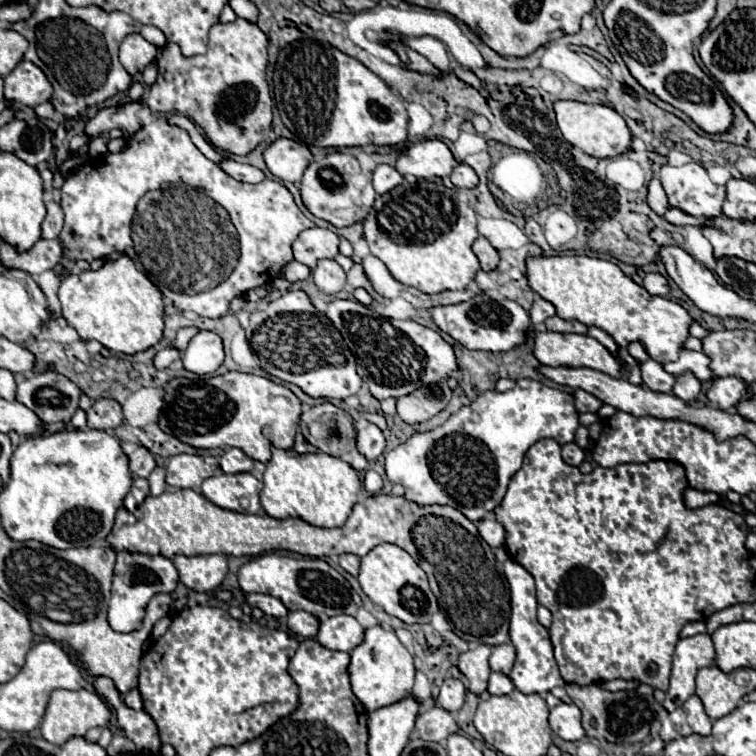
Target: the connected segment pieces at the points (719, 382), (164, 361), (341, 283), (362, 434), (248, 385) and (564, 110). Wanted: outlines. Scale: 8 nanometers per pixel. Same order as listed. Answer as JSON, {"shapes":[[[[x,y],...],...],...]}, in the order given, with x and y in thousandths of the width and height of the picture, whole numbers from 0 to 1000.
{"shapes":[[[[948,499],[940,507],[935,525],[940,533],[948,533],[948,538],[954,538],[956,544],[970,544],[975,541],[978,530],[985,530],[991,525],[991,520],[985,504],[978,504],[975,499]]],[[[224,456],[224,459],[213,462],[213,464],[205,470],[205,485],[208,485],[208,488],[218,488],[218,485],[224,485],[226,480],[231,480],[234,475],[239,475],[239,467],[237,467],[229,456]]],[[[427,343],[414,356],[414,372],[422,380],[422,385],[443,390],[446,385],[451,385],[456,380],[456,358],[451,356],[451,351],[446,345]]],[[[493,560],[472,570],[472,594],[485,604],[485,610],[496,610],[509,594],[509,578],[504,567]]],[[[298,493],[279,501],[250,504],[245,499],[231,499],[216,509],[216,541],[210,549],[210,565],[234,578],[237,583],[258,591],[258,594],[284,594],[284,591],[313,591],[327,604],[353,612],[358,607],[358,591],[385,594],[388,578],[396,570],[396,549],[398,549],[398,530],[374,509],[361,507],[353,499],[340,499],[332,493]]],[[[734,134],[731,147],[737,155],[737,168],[745,176],[745,181],[763,197],[771,197],[774,202],[803,210],[816,208],[821,202],[829,202],[835,197],[835,173],[827,165],[824,155],[813,149],[811,144],[800,139],[776,139],[766,134]]]]}

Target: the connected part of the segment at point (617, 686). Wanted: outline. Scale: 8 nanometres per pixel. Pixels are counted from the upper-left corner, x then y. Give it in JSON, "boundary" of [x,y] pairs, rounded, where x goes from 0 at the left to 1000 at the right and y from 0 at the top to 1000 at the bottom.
{"boundary":[[[811,898],[811,901],[798,901],[792,909],[803,914],[824,914],[824,911],[840,911],[845,903],[843,901],[824,901],[824,898]]]}

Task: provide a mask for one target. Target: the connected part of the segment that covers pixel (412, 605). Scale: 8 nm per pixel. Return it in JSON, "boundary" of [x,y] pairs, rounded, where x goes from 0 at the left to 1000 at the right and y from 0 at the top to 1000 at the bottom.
{"boundary":[[[507,718],[491,726],[485,734],[478,737],[475,761],[472,769],[480,779],[480,784],[507,808],[512,808],[520,816],[528,816],[538,827],[549,824],[567,824],[570,813],[581,806],[578,792],[567,779],[565,761],[552,747],[552,742],[530,724]]]}

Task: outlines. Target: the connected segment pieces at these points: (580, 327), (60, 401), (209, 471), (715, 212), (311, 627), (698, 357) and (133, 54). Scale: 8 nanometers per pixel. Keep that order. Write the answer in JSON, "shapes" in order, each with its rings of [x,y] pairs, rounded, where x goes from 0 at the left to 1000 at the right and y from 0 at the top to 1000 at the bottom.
{"shapes":[[[[726,419],[721,425],[721,435],[724,438],[734,438],[734,440],[774,440],[776,433],[766,425],[747,425],[742,419]]],[[[67,488],[46,493],[22,509],[22,530],[38,538],[57,560],[91,560],[97,546],[104,541],[104,525],[107,515],[81,493],[67,493]]],[[[231,602],[221,615],[221,639],[237,647],[263,649],[269,634],[287,626],[290,612],[284,604],[266,602]]],[[[911,216],[901,221],[877,218],[872,226],[872,239],[882,255],[885,271],[903,276],[919,287],[954,287],[959,247],[946,245],[935,226],[925,216]]],[[[382,808],[380,829],[385,837],[390,837],[396,843],[417,843],[422,821],[403,808]]],[[[903,462],[898,467],[898,475],[890,478],[890,480],[880,480],[877,488],[888,496],[903,496],[903,493],[917,493],[927,507],[938,507],[943,504],[943,493],[940,493],[940,485],[938,485],[940,478],[935,478],[935,470],[933,467],[925,467],[925,464],[911,464],[911,462]]],[[[184,44],[168,46],[157,65],[157,81],[171,99],[189,94],[205,78],[205,73],[208,73],[208,62],[192,54]]]]}

